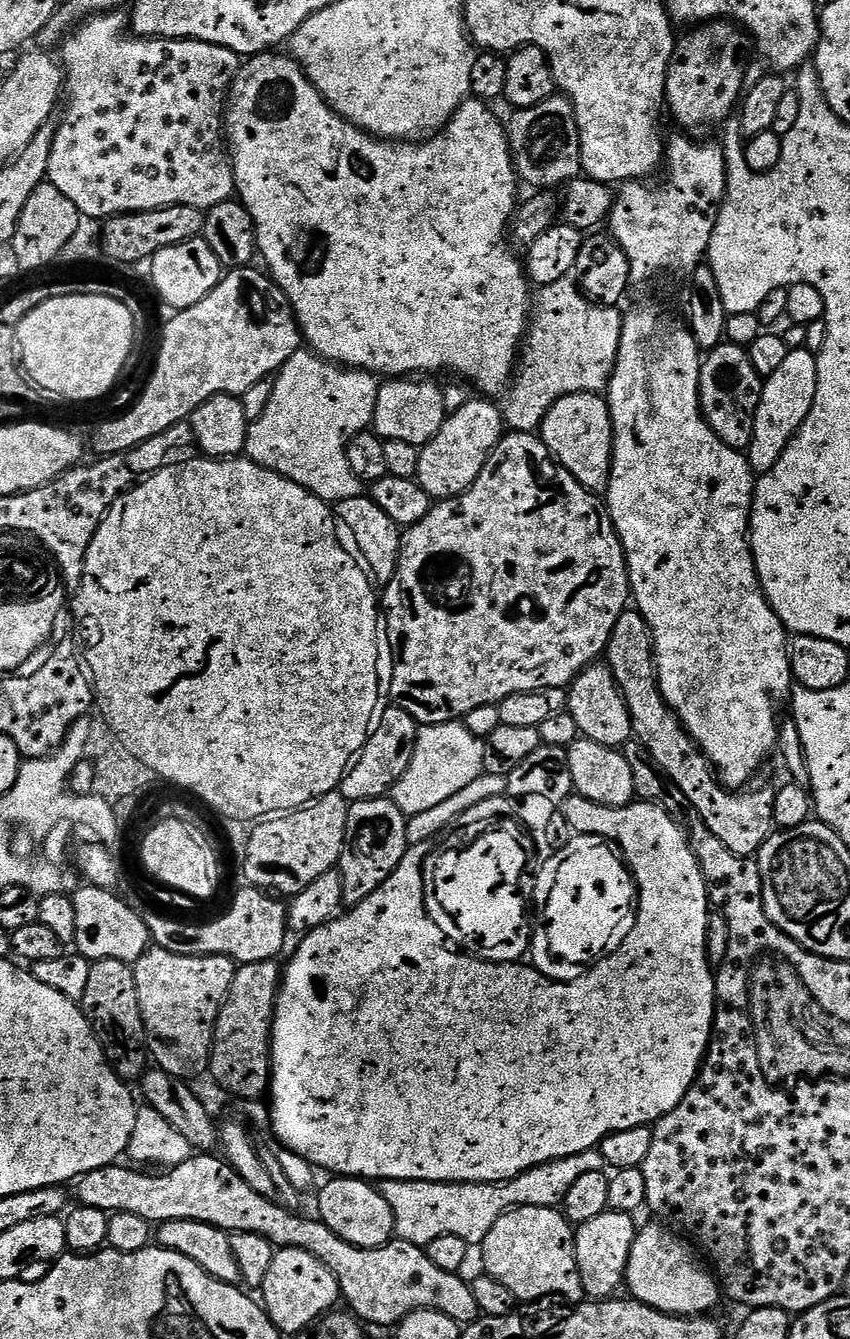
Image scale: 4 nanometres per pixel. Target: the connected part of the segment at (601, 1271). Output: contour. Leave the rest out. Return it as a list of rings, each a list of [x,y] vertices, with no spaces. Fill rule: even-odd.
[[[611,1210],[590,1218],[590,1222],[579,1225],[576,1233],[576,1261],[578,1274],[582,1278],[584,1295],[589,1301],[599,1302],[617,1295],[625,1283],[630,1262],[630,1250],[638,1231],[633,1213],[613,1212]]]

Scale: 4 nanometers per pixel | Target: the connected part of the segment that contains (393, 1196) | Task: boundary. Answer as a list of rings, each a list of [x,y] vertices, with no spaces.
[[[599,1150],[574,1154],[542,1166],[534,1166],[518,1178],[501,1184],[435,1184],[425,1180],[382,1180],[378,1187],[382,1198],[394,1214],[395,1235],[399,1239],[427,1246],[434,1238],[454,1234],[470,1246],[483,1245],[486,1234],[494,1230],[494,1222],[514,1208],[556,1208],[563,1205],[566,1190],[577,1178],[605,1171],[606,1165]]]

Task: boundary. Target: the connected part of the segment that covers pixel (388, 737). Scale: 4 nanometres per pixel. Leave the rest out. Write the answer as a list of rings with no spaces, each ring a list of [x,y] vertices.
[[[395,706],[381,711],[364,749],[352,761],[344,777],[340,779],[339,793],[345,800],[369,800],[379,796],[388,796],[392,788],[406,774],[406,766],[410,766],[410,758],[414,758],[414,742],[418,725],[416,719],[406,710]]]

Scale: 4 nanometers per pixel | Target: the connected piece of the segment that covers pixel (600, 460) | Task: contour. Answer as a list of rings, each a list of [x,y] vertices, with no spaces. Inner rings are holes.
[[[579,392],[556,400],[554,406],[544,416],[540,437],[556,457],[556,463],[561,464],[581,486],[597,494],[607,493],[612,469],[612,419],[607,401],[599,393]]]

